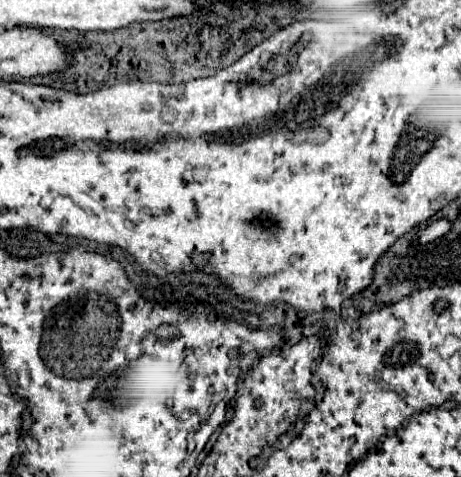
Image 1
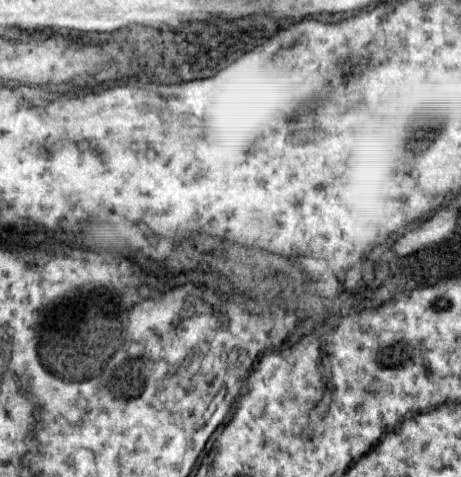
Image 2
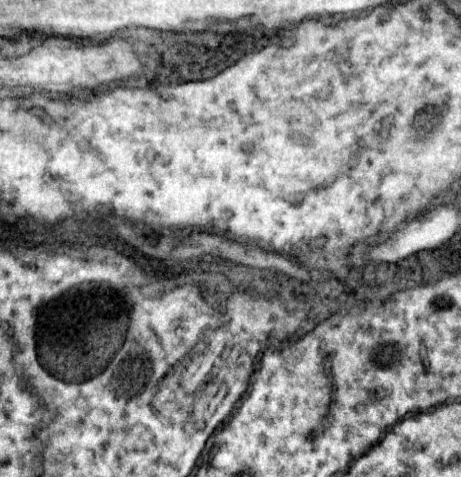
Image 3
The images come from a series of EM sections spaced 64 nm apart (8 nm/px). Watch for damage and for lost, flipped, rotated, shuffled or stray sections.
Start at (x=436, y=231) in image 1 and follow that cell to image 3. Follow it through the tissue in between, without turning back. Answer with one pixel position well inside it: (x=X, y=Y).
(x=433, y=231)

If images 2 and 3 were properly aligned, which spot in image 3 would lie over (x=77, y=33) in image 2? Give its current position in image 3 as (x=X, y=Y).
(x=77, y=33)

